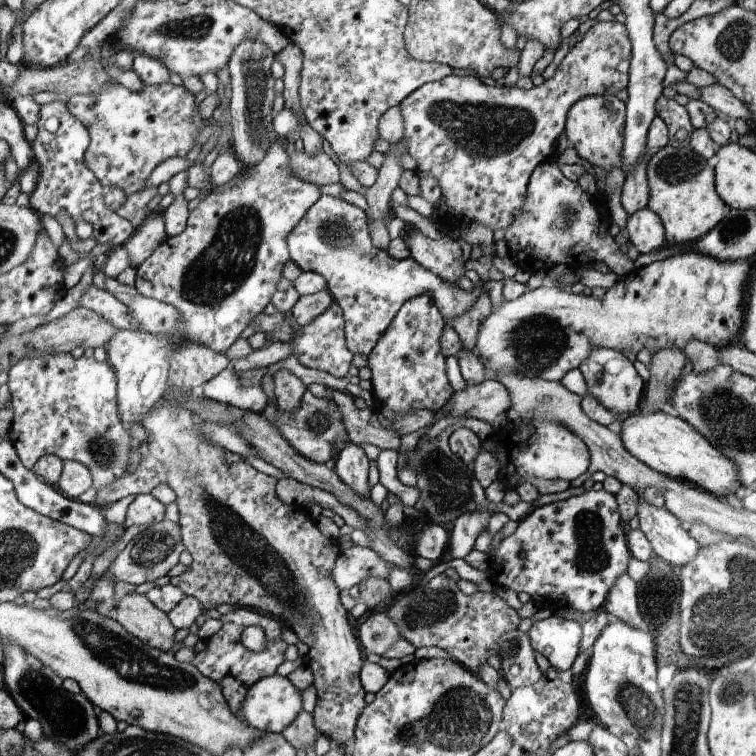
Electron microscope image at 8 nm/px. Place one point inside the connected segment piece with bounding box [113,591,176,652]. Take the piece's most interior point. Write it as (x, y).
(136, 613)

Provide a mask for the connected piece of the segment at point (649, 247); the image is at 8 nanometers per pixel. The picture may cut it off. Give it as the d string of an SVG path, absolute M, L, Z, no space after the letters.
M644 206L636 214L628 216L623 239L634 246L639 254L648 254L665 247L665 238L662 220L650 210L650 206Z

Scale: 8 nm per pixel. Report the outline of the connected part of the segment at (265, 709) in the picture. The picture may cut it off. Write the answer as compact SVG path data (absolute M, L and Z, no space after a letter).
M276 673L260 679L244 691L240 713L243 714L244 719L248 721L250 726L258 730L282 733L298 718L302 711L302 690L298 689L289 677L283 677Z

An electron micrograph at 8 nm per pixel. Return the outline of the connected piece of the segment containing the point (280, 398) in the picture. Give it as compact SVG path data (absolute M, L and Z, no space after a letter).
M283 367L275 372L273 378L278 406L284 412L298 410L300 400L302 400L303 394L307 391L304 383L291 370Z

